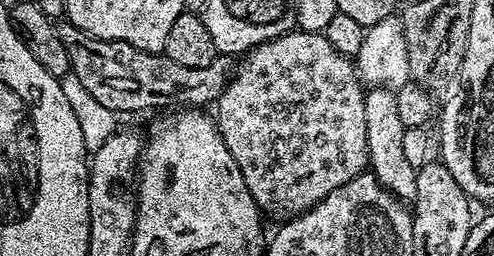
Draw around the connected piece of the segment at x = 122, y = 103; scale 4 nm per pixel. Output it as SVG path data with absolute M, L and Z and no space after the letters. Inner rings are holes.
M64 23L59 26L60 38L62 44L66 47L66 55L70 55L70 72L78 76L82 81L83 86L90 91L91 95L94 95L96 99L103 106L108 107L110 111L116 115L122 115L122 113L140 113L143 109L156 109L159 105L176 105L172 107L208 107L211 106L222 95L222 91L227 87L229 79L231 79L234 72L234 61L231 56L218 55L214 59L214 63L210 63L210 67L182 67L178 63L174 63L174 59L165 57L163 53L147 53L142 51L138 47L134 47L130 43L122 43L121 41L111 41L110 39L98 39L94 35L90 35L86 31L82 31L78 27Z

